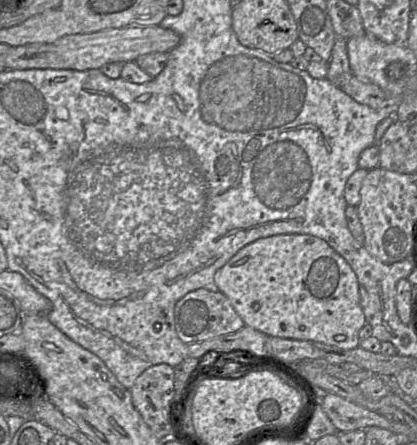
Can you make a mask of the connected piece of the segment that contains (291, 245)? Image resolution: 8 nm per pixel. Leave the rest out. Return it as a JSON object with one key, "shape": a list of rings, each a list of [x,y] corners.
{"shape":[[[278,234],[260,238],[241,248],[214,275],[214,281],[220,292],[231,302],[232,306],[242,318],[246,326],[252,327],[267,336],[321,342],[336,346],[343,350],[354,349],[359,346],[359,332],[366,324],[366,318],[360,303],[359,283],[357,276],[348,262],[339,255],[326,241],[309,234]]]}

